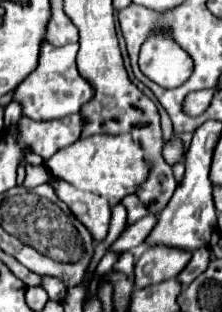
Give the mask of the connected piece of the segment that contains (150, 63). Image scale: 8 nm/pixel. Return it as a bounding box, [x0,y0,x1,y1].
[141,34,193,88]

